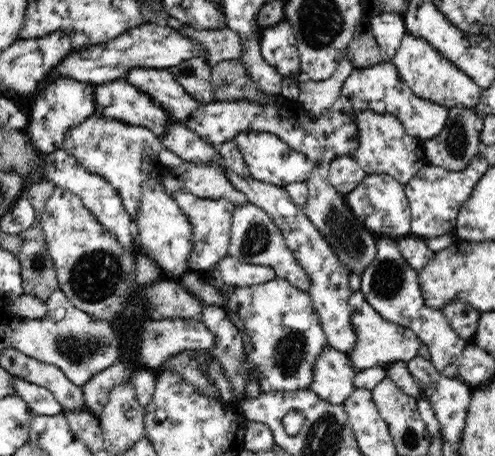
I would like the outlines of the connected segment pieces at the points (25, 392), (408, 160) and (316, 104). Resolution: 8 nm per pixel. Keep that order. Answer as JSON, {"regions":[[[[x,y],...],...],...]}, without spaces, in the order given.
{"regions":[[[[16,376],[11,378],[15,394],[27,402],[34,415],[56,416],[62,413],[62,405],[47,388]]],[[[348,110],[346,113],[350,113],[358,125],[360,144],[354,158],[367,174],[387,174],[404,185],[418,174],[418,170],[429,164],[422,149],[423,141],[406,134],[395,115],[376,114],[371,110]]],[[[344,60],[340,61],[336,72],[330,78],[321,81],[301,78],[296,103],[304,107],[312,119],[319,117],[320,113],[330,109],[340,98],[340,90],[342,90],[344,80],[350,76],[354,69],[350,61]]]]}

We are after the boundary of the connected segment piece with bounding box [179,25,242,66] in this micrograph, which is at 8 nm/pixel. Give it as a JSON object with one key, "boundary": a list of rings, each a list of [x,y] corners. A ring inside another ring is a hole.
{"boundary":[[[182,25],[179,32],[195,40],[204,49],[205,54],[210,58],[211,66],[220,61],[241,60],[241,38],[229,28],[199,32],[192,26]]]}

